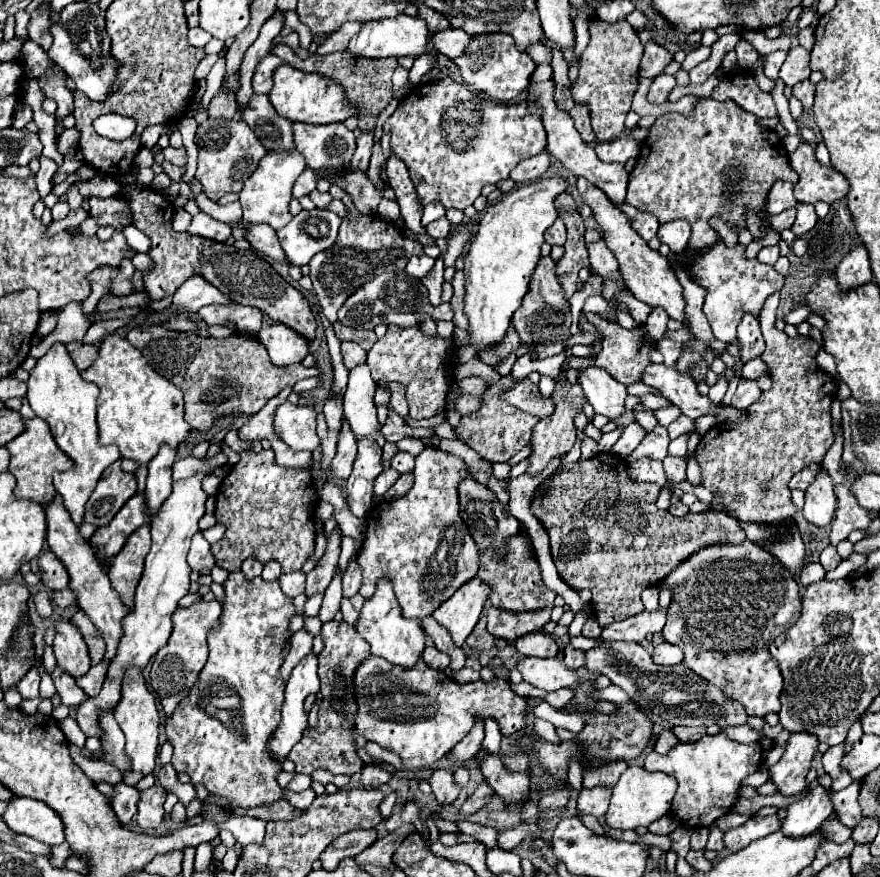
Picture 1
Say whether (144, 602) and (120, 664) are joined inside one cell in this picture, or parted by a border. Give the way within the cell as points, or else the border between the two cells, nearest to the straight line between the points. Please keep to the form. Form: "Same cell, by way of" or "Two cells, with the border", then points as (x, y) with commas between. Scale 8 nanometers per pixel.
Same cell, by way of (143, 634)

